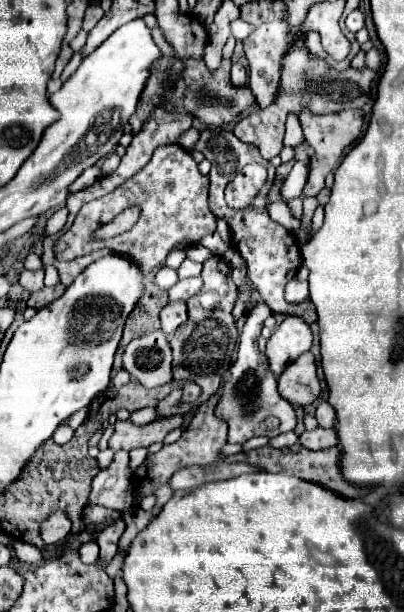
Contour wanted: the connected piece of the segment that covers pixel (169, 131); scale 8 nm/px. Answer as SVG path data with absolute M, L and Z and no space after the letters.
M156 108L154 114L152 114L152 118L150 118L150 122L134 136L132 144L128 146L124 158L122 158L122 162L120 162L120 166L118 166L110 176L102 176L102 178L98 178L92 186L88 186L88 188L84 188L84 190L80 190L80 192L70 194L70 198L66 200L66 206L68 206L70 214L68 214L68 222L66 222L64 228L70 228L70 226L72 226L72 222L74 222L74 218L76 218L76 214L78 214L78 210L80 210L82 204L92 202L92 200L96 200L96 198L102 198L102 196L108 194L108 192L114 192L122 182L126 182L130 176L134 176L136 172L140 172L140 170L150 162L150 158L152 158L152 154L154 154L154 150L156 150L158 146L178 144L180 134L186 132L190 126L192 126L192 116L190 116L190 114L176 114L176 112L166 112L164 108Z

